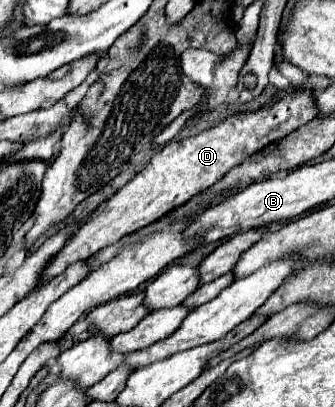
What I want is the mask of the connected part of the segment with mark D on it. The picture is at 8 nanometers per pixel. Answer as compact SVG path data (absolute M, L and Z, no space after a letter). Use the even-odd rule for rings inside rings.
M303 90L303 92L287 94L283 100L279 100L267 110L233 114L223 122L219 122L217 126L193 138L185 138L181 142L175 142L175 140L169 142L151 158L151 162L131 182L127 182L121 190L117 190L85 222L77 226L77 230L71 234L65 246L43 268L43 274L39 274L41 284L61 274L69 264L81 262L83 258L87 258L87 254L95 254L95 250L115 244L119 238L131 232L137 232L139 228L159 220L175 206L187 202L197 192L219 182L231 168L241 164L253 152L261 150L273 140L281 140L289 136L297 128L311 122L315 114L317 110L315 110L313 94L309 90Z

